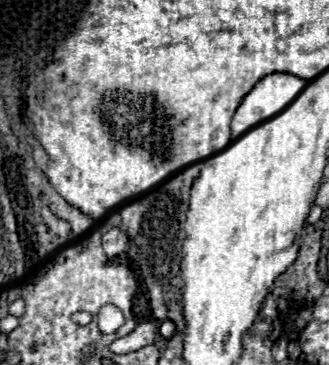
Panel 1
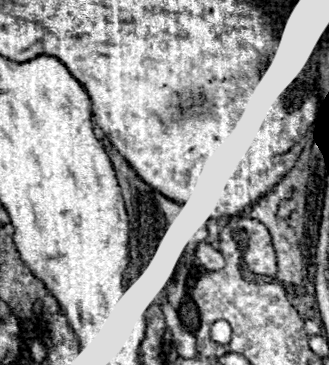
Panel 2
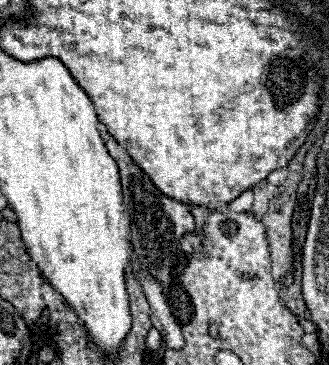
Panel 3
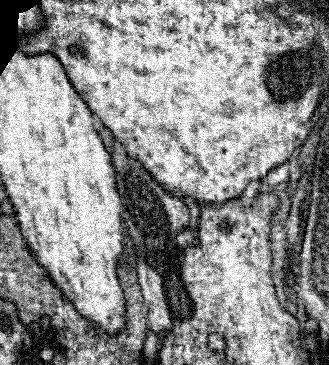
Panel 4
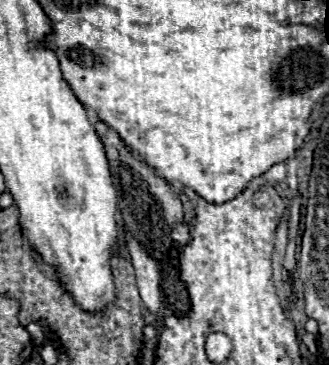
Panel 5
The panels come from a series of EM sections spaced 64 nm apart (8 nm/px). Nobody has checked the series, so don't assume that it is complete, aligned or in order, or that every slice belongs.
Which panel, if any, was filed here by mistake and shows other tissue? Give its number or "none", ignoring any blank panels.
none

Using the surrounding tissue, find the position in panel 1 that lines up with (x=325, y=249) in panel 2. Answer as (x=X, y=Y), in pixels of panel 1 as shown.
(x=20, y=257)

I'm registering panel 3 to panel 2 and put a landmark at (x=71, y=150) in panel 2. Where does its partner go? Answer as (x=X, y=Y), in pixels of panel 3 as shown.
(x=80, y=156)

